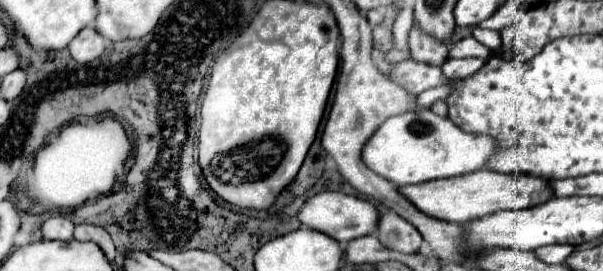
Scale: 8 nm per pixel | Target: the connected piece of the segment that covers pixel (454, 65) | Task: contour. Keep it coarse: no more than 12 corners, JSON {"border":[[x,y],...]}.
{"border":[[446,59],[446,79],[466,79],[484,65],[484,59]]}

